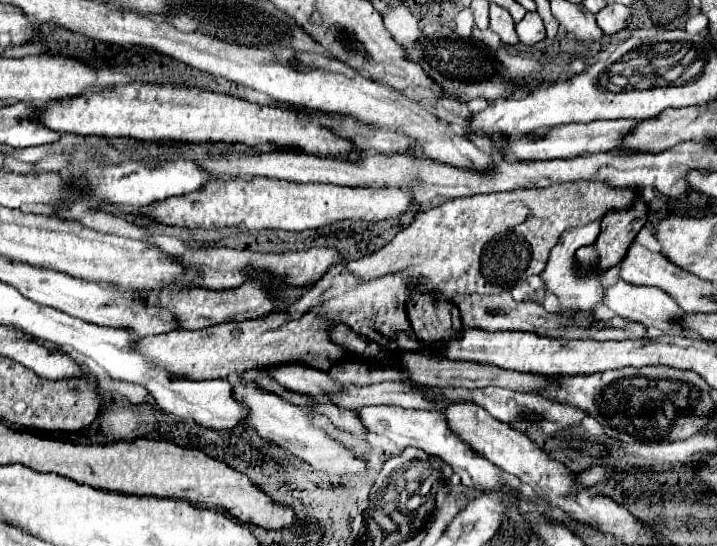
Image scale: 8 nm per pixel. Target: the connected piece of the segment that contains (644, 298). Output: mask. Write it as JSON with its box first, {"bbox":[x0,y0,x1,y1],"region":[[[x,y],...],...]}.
{"bbox":[602,279,684,333],"region":[[[618,279],[614,285],[604,287],[604,297],[602,303],[614,311],[614,315],[630,319],[630,321],[640,321],[644,327],[660,331],[660,333],[680,333],[682,329],[678,325],[674,325],[674,321],[684,313],[676,301],[664,293],[658,287],[642,287],[642,285],[632,285],[632,283],[624,283],[622,279]]]}

